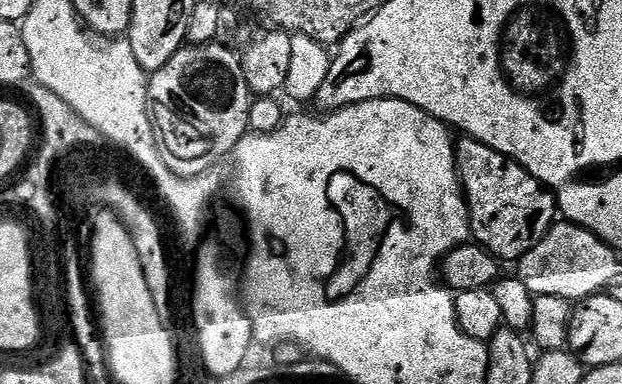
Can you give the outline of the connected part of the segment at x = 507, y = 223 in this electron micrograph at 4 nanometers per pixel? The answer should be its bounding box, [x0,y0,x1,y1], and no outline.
[456,138,559,261]

